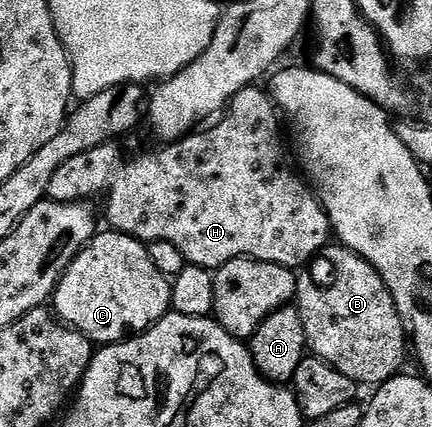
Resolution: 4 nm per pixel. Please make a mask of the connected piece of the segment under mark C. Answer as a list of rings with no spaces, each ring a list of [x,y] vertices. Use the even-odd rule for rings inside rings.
[[[101,230],[67,266],[53,291],[51,308],[58,320],[76,328],[94,345],[117,344],[168,316],[172,289],[170,277],[155,270],[142,241],[122,232]]]

